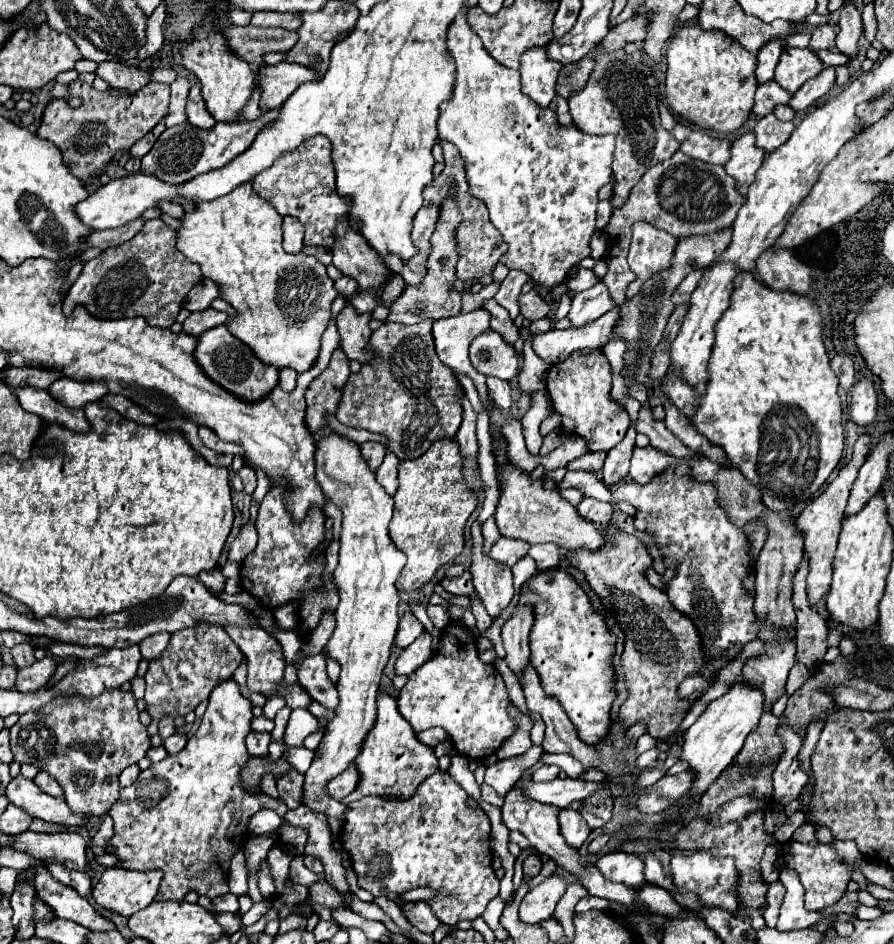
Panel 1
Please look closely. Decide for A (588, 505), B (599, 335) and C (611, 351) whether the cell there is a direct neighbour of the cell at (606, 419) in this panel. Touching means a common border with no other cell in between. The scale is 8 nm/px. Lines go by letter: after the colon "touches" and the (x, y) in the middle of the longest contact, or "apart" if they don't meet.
A: apart
B: touches (575, 351)
C: touches (604, 356)

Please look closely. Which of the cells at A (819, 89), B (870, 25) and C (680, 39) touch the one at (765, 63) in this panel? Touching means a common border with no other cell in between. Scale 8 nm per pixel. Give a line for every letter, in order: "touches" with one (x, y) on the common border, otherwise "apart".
A: apart
B: apart
C: touches (755, 69)

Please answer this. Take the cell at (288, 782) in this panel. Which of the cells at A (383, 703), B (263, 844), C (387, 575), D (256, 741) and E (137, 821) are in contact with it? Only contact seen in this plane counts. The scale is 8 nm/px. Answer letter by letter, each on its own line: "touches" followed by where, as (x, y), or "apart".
A: apart
B: apart
C: touches (302, 789)
D: apart
E: touches (284, 802)

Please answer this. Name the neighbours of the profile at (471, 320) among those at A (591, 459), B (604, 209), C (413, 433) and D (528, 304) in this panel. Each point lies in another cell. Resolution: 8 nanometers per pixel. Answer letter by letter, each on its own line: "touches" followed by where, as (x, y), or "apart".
A: apart
B: apart
C: touches (436, 351)
D: apart

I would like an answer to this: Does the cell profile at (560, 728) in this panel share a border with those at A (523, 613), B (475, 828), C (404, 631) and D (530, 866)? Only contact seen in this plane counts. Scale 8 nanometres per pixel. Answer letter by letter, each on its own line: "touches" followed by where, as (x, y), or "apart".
A: touches (524, 672)
B: apart
C: apart
D: apart

